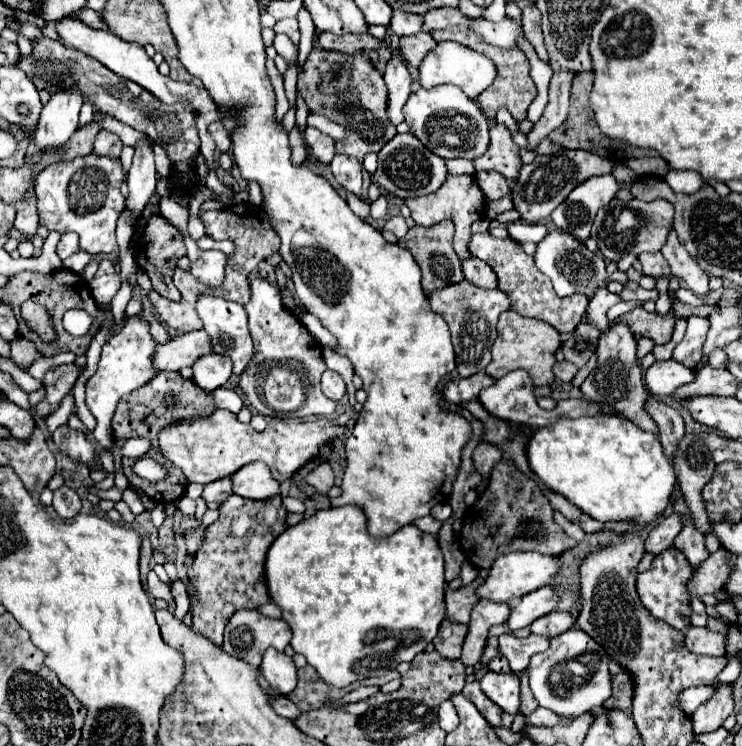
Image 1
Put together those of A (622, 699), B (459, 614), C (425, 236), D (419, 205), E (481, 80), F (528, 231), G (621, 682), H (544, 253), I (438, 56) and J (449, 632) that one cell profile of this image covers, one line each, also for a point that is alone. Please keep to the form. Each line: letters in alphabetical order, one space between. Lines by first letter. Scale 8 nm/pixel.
A G
B
C
D
E I
F
H
J

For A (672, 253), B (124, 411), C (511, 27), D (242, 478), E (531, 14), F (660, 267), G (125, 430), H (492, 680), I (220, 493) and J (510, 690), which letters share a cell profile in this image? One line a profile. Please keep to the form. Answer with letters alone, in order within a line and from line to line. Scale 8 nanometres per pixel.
A
B G
C
D
E
F
H J
I

